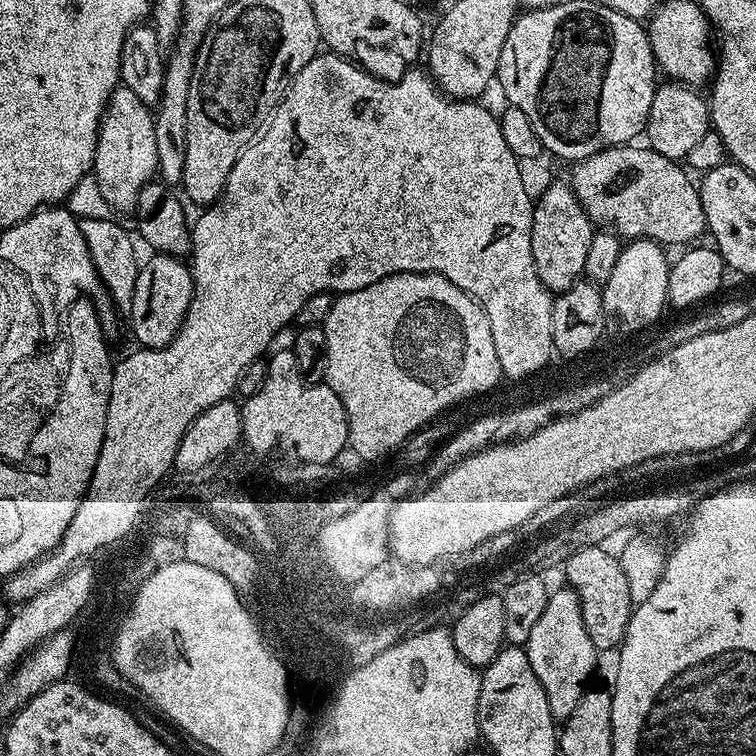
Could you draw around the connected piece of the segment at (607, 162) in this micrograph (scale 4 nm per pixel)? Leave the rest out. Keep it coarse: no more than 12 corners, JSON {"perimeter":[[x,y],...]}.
{"perimeter":[[631,143],[571,165],[593,225],[688,246],[708,223],[677,161]]}

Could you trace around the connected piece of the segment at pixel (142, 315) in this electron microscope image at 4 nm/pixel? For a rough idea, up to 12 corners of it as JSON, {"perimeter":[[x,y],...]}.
{"perimeter":[[179,256],[139,265],[130,321],[140,348],[165,348],[192,301]]}

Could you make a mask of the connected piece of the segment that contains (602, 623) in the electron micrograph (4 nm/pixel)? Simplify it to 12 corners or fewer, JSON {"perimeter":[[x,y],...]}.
{"perimeter":[[601,546],[562,568],[597,653],[619,649],[634,607]]}

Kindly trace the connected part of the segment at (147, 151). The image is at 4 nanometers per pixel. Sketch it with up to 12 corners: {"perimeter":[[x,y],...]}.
{"perimeter":[[117,86],[92,172],[113,213],[157,175],[153,109]]}

